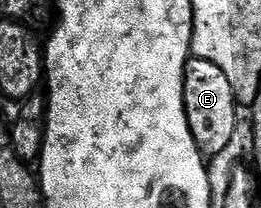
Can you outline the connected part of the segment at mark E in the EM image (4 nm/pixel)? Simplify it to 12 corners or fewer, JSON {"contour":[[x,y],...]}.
{"contour":[[192,56],[183,72],[189,131],[221,156],[240,112],[221,67]]}

